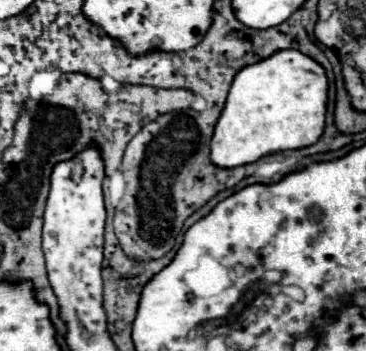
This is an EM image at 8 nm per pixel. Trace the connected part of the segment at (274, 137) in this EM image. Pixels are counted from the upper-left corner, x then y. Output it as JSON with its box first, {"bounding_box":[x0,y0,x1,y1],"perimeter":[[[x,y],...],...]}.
{"bounding_box":[210,51,328,169],"perimeter":[[[276,51],[274,55],[270,55],[270,59],[262,59],[250,67],[244,67],[236,75],[226,99],[226,107],[216,123],[216,129],[210,141],[210,161],[216,167],[232,169],[232,167],[254,163],[260,157],[266,157],[272,153],[314,145],[324,131],[326,93],[328,93],[328,81],[326,81],[324,69],[312,57],[300,51]]]}

